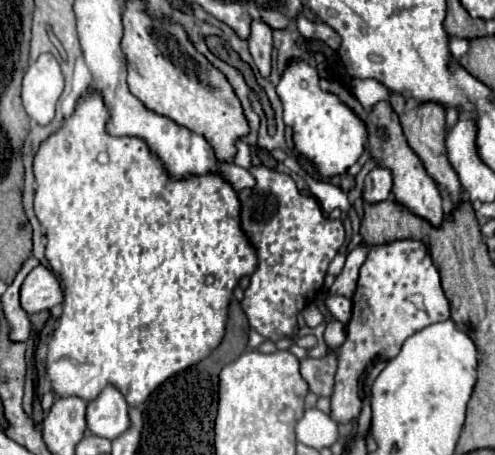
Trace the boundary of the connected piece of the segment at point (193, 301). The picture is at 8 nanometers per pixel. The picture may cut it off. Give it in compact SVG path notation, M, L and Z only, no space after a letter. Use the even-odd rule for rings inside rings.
M84 96L72 118L68 118L62 128L52 134L48 140L40 144L40 150L34 156L34 176L38 182L34 210L40 224L46 230L46 258L52 270L64 282L64 302L62 314L56 330L48 342L48 358L46 372L50 378L52 392L62 396L78 396L86 402L94 400L104 386L116 386L130 406L140 406L164 380L186 370L200 360L204 360L222 340L228 304L232 300L232 290L242 276L250 276L252 268L256 268L256 256L252 256L252 248L248 248L248 240L244 240L244 232L240 232L240 202L238 196L220 176L192 176L188 180L172 180L164 176L164 168L160 168L160 160L152 160L148 148L144 148L142 140L132 138L116 138L104 132L104 124L108 122L108 112L104 112L104 100L100 96Z

